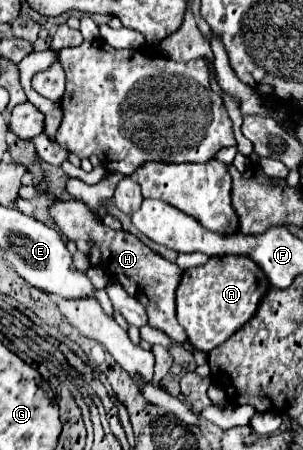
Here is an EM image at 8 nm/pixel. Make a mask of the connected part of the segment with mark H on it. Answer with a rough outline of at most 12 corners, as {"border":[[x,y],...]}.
{"border":[[56,201],[50,215],[132,297],[146,297],[152,327],[176,343],[182,271],[136,235],[106,227],[84,203]]}

